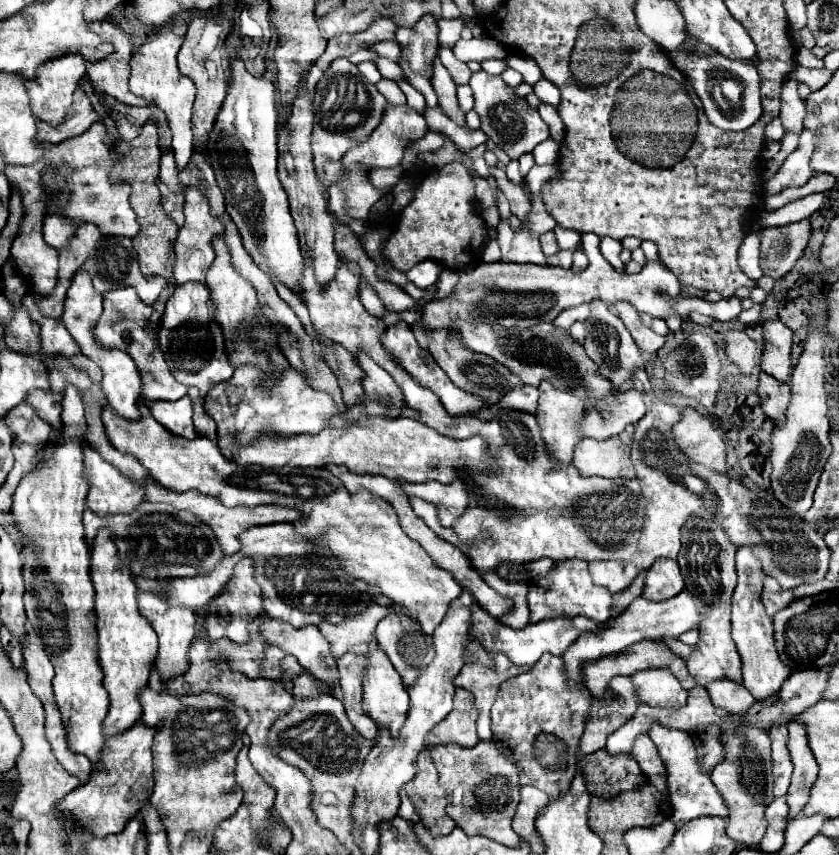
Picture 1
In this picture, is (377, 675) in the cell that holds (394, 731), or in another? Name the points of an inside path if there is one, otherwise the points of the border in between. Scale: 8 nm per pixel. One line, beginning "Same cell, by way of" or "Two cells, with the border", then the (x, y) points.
Same cell, by way of (396, 723)

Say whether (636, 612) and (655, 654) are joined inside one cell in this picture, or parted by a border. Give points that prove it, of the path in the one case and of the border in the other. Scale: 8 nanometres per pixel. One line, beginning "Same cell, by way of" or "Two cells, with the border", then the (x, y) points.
Two cells, with the border (598, 659), (611, 653), (619, 653), (619, 651), (623, 651), (629, 645), (639, 643), (639, 641), (660, 640)

